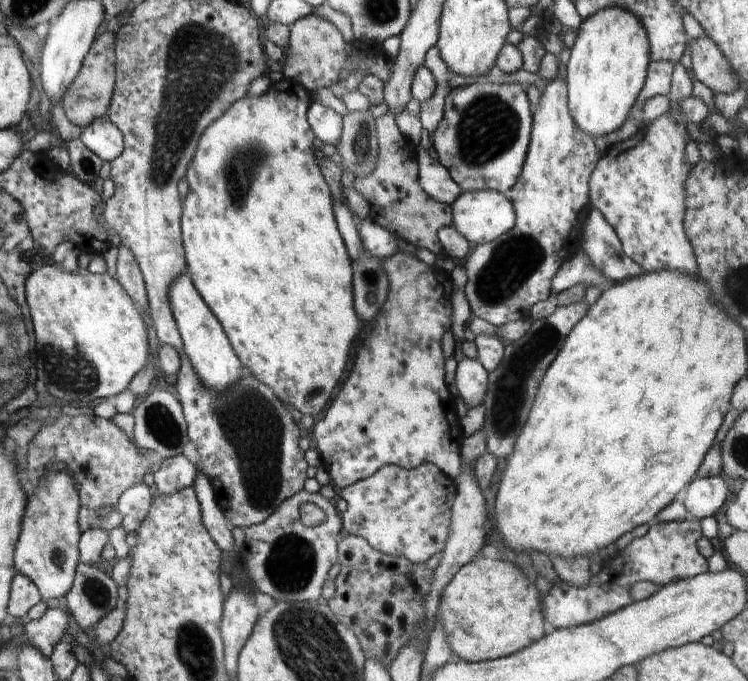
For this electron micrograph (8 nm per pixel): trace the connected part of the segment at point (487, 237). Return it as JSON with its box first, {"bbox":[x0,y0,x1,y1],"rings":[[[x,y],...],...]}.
{"bbox":[451,190,516,244],"rings":[[[495,190],[461,192],[451,204],[453,226],[470,242],[484,244],[497,239],[501,234],[512,230],[516,224],[516,212],[506,194]]]}

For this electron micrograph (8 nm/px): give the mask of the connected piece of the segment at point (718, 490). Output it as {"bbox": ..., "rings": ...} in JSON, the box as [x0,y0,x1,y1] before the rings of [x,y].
{"bbox":[680,476,729,517],"rings":[[[723,476],[693,478],[680,497],[689,517],[716,517],[728,498],[729,484]]]}

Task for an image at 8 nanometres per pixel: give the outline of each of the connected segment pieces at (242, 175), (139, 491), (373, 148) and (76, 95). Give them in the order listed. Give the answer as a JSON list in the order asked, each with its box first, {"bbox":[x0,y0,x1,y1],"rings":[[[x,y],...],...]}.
[{"bbox":[181,78,362,417],"rings":[[[286,78],[272,82],[268,92],[262,96],[246,95],[233,102],[232,106],[218,120],[214,120],[200,137],[185,174],[189,191],[183,200],[181,214],[181,234],[187,272],[190,274],[194,288],[222,325],[244,370],[271,388],[274,396],[280,398],[284,404],[290,404],[298,412],[310,414],[312,417],[318,416],[328,406],[332,396],[336,394],[336,388],[348,368],[348,354],[352,352],[352,346],[356,344],[358,334],[362,330],[362,322],[354,312],[352,261],[348,256],[342,236],[338,234],[333,212],[333,198],[330,188],[320,172],[320,159],[315,156],[312,145],[315,136],[307,120],[307,112],[313,102],[307,88],[304,88],[299,82]]]},{"bbox":[118,484,152,532],"rings":[[[134,484],[132,488],[128,488],[122,496],[118,499],[118,510],[122,514],[123,521],[121,522],[122,528],[129,532],[135,532],[140,528],[142,520],[152,502],[152,494],[150,494],[149,487],[145,484]]]},{"bbox":[336,109,379,178],"rings":[[[370,109],[367,111],[351,112],[343,116],[342,136],[340,136],[340,142],[338,142],[338,146],[336,146],[336,151],[343,158],[343,161],[339,164],[341,170],[351,172],[354,178],[370,176],[370,172],[374,172],[379,144],[377,142],[375,118]]]},{"bbox":[61,32,116,129],"rings":[[[102,32],[96,36],[94,44],[90,46],[88,54],[83,58],[80,72],[76,80],[68,86],[66,94],[62,96],[61,105],[65,115],[72,124],[83,129],[98,118],[104,119],[113,97],[116,70],[115,70],[115,33]]]}]

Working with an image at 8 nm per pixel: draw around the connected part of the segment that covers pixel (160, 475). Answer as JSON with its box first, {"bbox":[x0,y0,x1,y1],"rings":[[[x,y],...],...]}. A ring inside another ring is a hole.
{"bbox":[153,453,200,496],"rings":[[[183,453],[174,458],[163,459],[159,463],[160,469],[153,474],[154,482],[164,496],[176,494],[183,488],[194,485],[200,471]]]}

